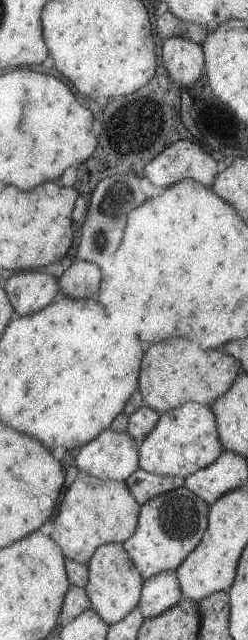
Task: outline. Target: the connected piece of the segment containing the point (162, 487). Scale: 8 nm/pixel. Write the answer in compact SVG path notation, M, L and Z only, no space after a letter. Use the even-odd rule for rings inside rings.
M137 469L126 481L132 494L141 505L148 503L164 493L185 487L184 477L162 476L148 470Z

